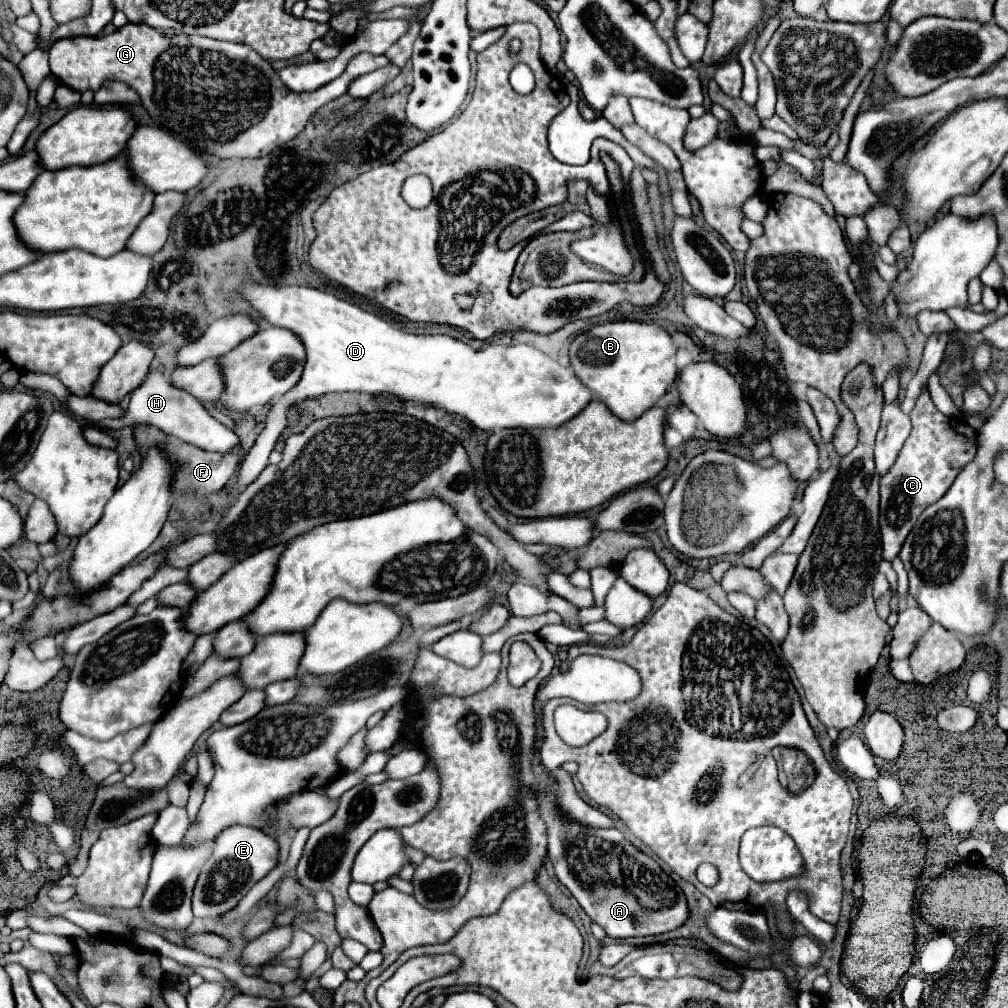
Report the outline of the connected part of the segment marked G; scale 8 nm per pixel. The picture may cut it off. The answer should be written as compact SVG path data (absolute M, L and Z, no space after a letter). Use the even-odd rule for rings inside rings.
M126 24L108 36L64 38L50 48L50 70L64 86L76 92L86 92L86 90L96 92L104 84L104 80L126 82L132 90L140 94L142 106L148 110L156 126L184 138L184 142L194 146L200 154L228 158L228 160L262 158L270 154L278 146L290 142L320 106L346 94L348 84L356 76L374 72L388 64L390 60L386 56L358 54L356 58L348 62L346 70L336 80L328 82L326 86L318 90L294 94L280 82L276 70L246 44L220 42L220 40L212 40L204 36L168 38L146 24Z

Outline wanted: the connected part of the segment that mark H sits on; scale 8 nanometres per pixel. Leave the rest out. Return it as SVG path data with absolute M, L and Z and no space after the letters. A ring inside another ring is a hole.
M150 372L142 386L138 386L130 394L130 404L128 404L128 414L124 418L128 426L132 424L152 424L160 430L164 430L170 436L176 436L188 444L200 446L202 450L208 452L220 452L220 454L230 454L238 444L240 438L228 430L224 424L220 424L204 406L198 402L194 396L186 394L184 390L178 390L170 386L170 382L160 374L160 372Z

